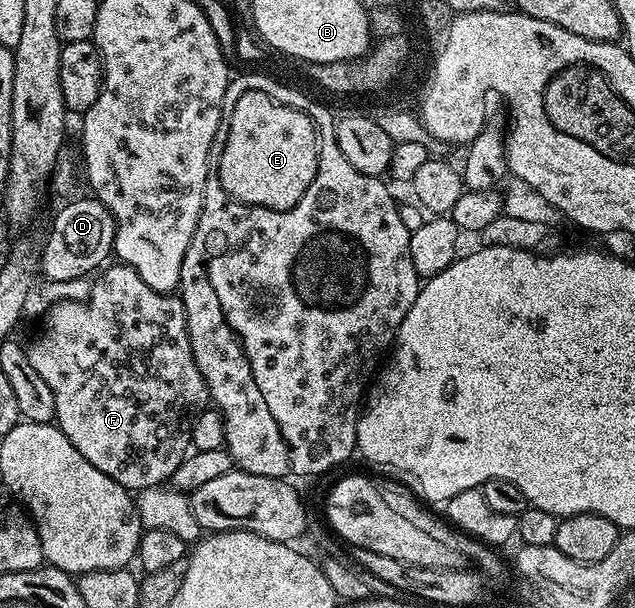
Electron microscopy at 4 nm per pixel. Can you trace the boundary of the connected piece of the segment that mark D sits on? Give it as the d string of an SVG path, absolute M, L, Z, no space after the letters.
M86 196L69 202L53 218L53 227L40 247L39 270L51 282L66 282L92 275L110 261L115 240L113 213L99 199Z

